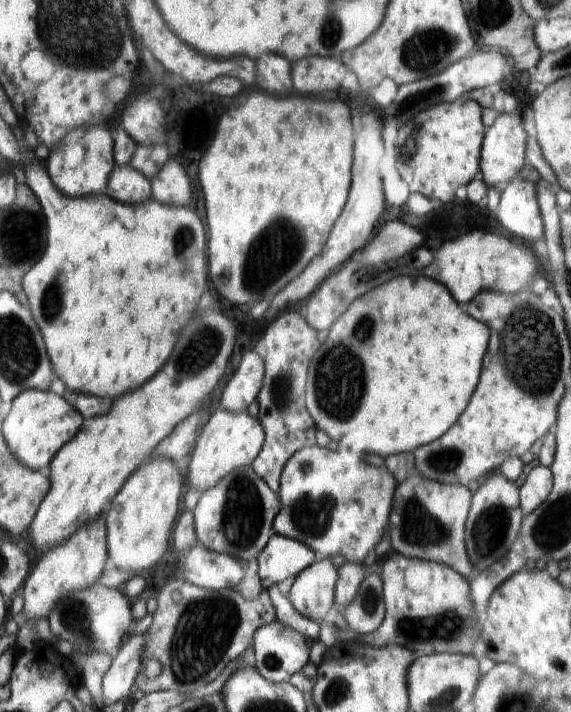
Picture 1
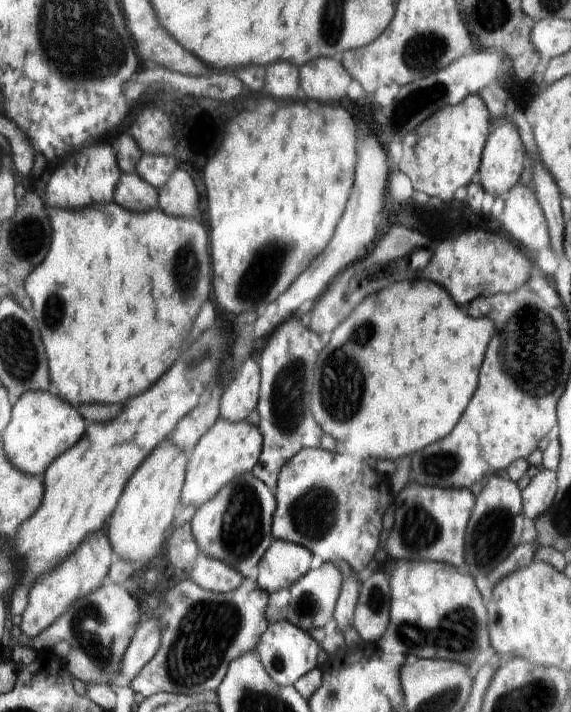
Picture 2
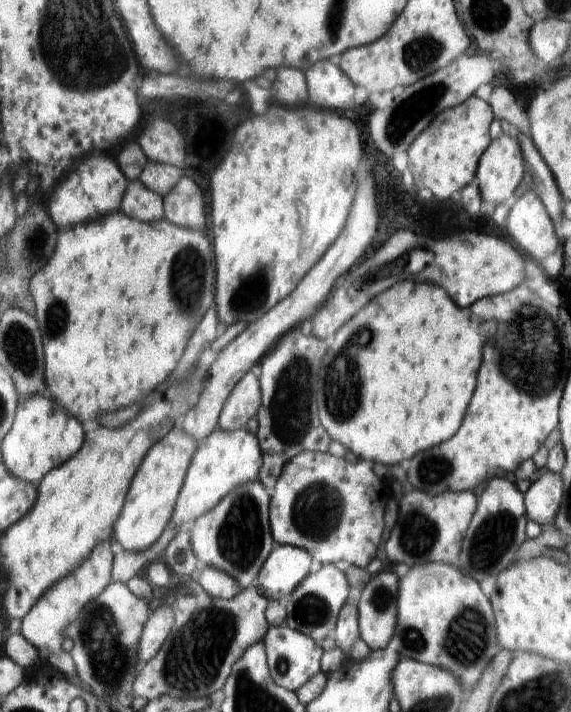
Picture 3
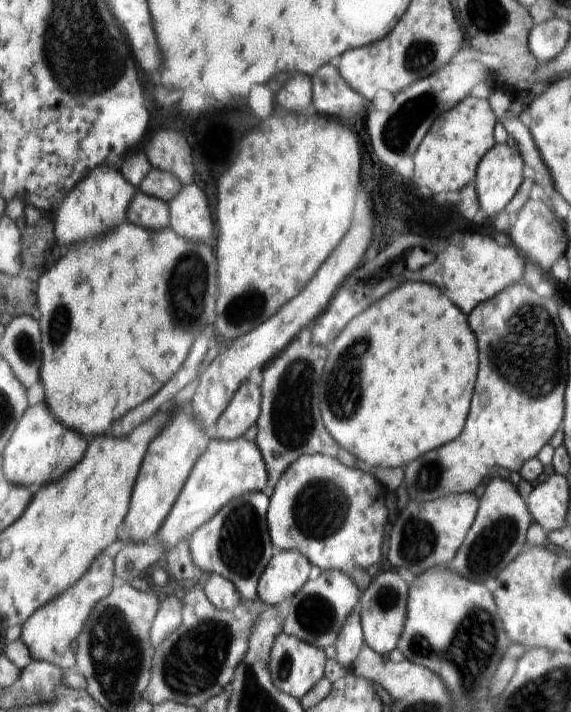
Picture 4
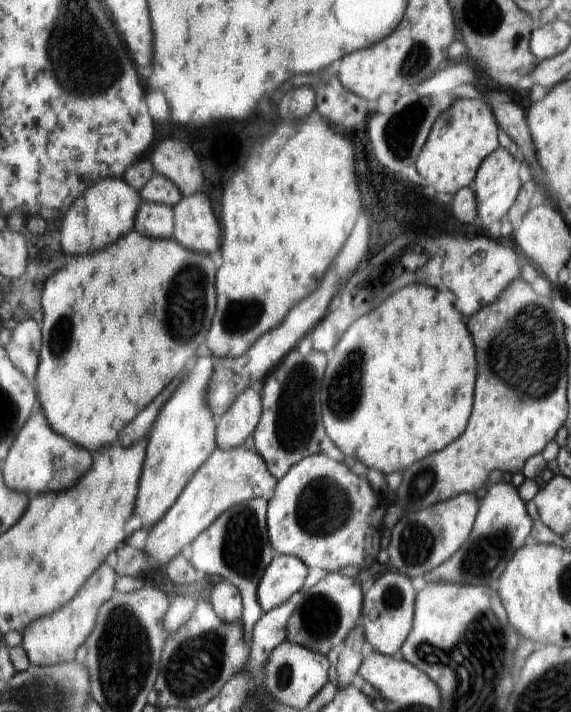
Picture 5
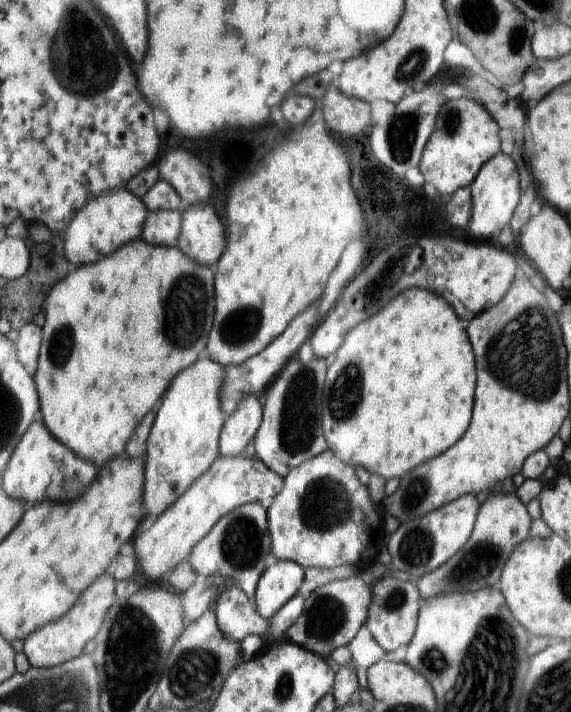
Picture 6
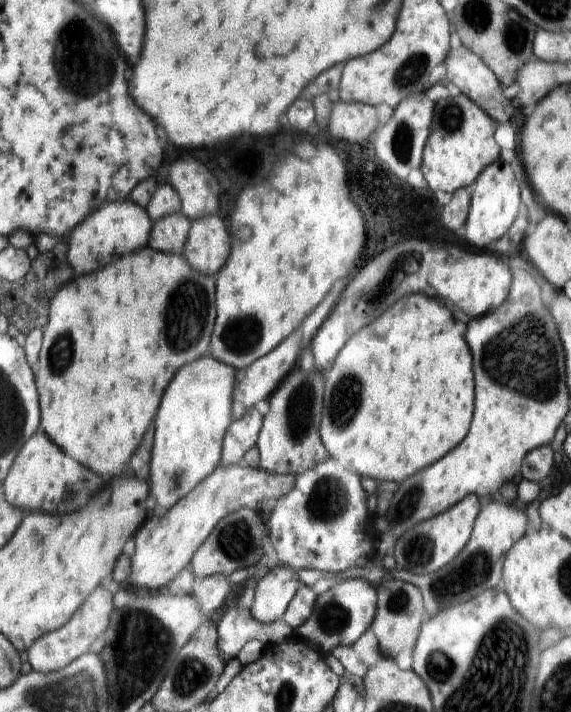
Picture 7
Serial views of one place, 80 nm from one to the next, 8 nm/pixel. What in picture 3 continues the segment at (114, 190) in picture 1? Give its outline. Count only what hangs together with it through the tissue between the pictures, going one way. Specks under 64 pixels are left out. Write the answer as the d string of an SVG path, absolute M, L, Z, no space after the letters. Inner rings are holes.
M139 179L129 181L120 212L145 223L165 220L163 196L145 187Z

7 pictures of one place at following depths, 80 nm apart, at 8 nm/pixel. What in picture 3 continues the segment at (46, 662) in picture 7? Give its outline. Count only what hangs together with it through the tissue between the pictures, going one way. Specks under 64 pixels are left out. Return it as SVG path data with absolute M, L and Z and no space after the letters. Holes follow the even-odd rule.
M100 541L94 546L94 552L90 554L90 558L86 558L80 568L74 574L58 581L57 585L50 587L50 590L47 590L37 604L29 610L28 616L21 620L21 635L34 645L35 650L38 650L39 658L64 673L67 680L74 686L80 687L76 664L73 662L72 655L62 650L62 642L67 637L66 630L74 621L77 621L78 617L82 616L85 606L108 588L110 572L113 572L112 550L108 541Z

